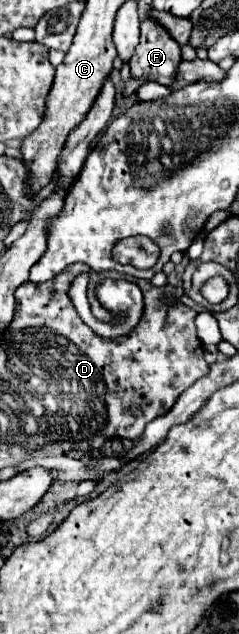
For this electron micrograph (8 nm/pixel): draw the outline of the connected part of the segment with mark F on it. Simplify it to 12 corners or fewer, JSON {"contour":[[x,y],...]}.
{"contour":[[154,22],[140,24],[134,80],[174,82],[180,46]]}

